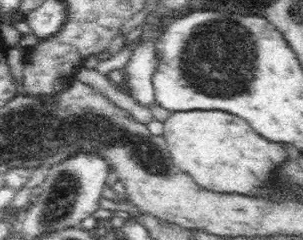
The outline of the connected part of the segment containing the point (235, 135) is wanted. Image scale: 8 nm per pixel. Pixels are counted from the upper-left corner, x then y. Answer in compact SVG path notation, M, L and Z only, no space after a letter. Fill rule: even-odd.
M186 110L180 112L173 112L164 122L163 137L167 142L168 152L170 152L171 159L190 176L196 179L198 184L202 184L206 188L215 189L216 192L253 192L261 191L256 184L264 184L265 177L268 176L268 172L272 168L276 168L276 164L280 164L282 160L287 156L286 150L283 148L282 142L276 142L275 140L268 140L266 136L262 136L259 132L256 132L247 120L242 117L233 115L224 111L197 111Z

